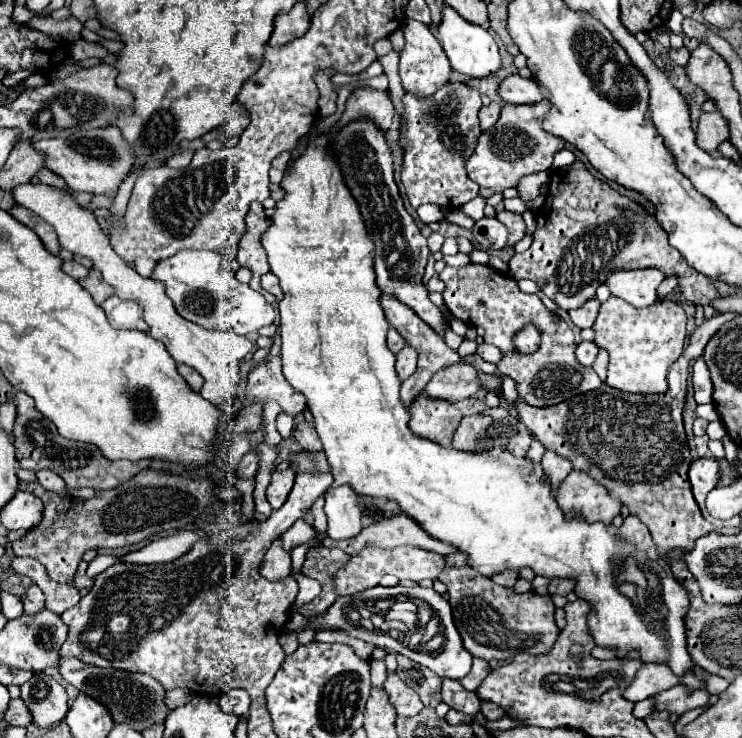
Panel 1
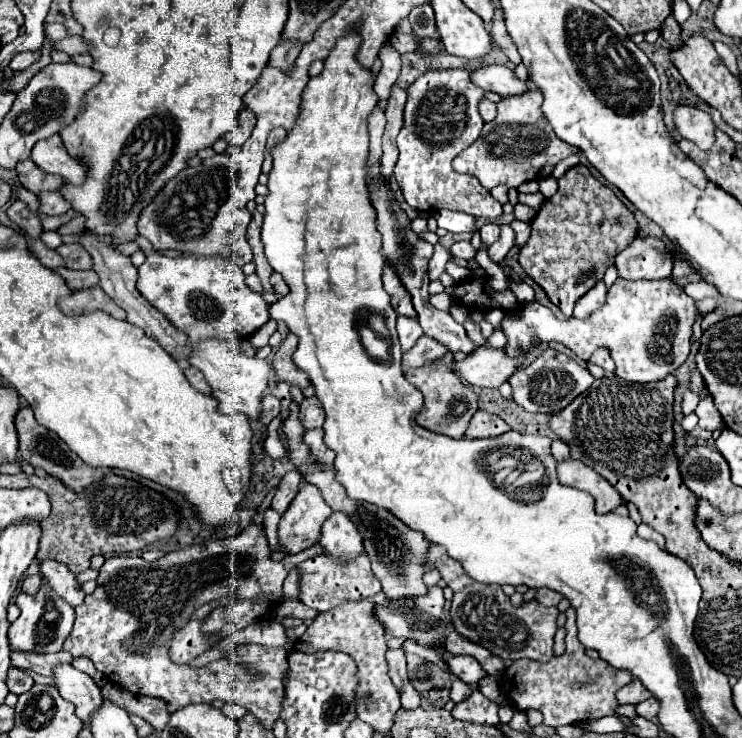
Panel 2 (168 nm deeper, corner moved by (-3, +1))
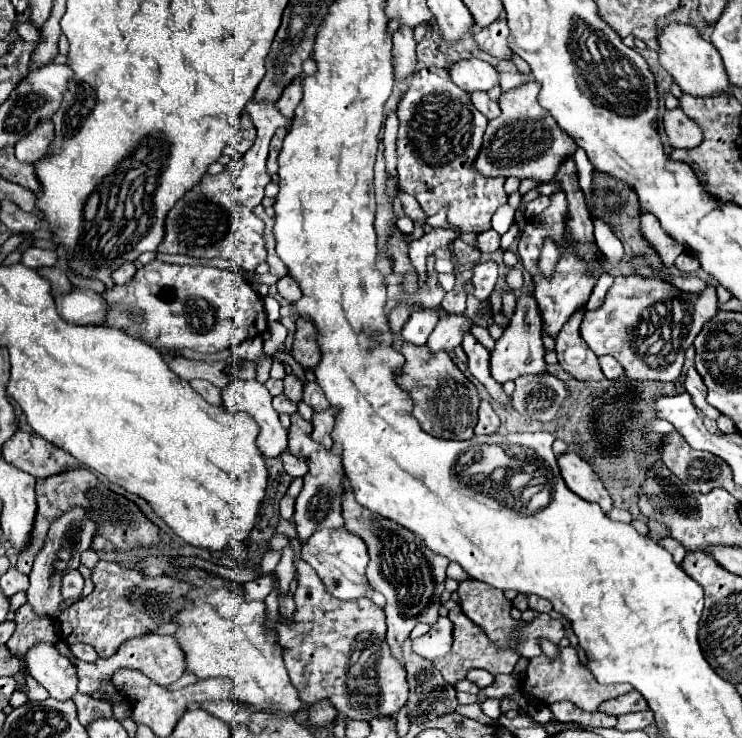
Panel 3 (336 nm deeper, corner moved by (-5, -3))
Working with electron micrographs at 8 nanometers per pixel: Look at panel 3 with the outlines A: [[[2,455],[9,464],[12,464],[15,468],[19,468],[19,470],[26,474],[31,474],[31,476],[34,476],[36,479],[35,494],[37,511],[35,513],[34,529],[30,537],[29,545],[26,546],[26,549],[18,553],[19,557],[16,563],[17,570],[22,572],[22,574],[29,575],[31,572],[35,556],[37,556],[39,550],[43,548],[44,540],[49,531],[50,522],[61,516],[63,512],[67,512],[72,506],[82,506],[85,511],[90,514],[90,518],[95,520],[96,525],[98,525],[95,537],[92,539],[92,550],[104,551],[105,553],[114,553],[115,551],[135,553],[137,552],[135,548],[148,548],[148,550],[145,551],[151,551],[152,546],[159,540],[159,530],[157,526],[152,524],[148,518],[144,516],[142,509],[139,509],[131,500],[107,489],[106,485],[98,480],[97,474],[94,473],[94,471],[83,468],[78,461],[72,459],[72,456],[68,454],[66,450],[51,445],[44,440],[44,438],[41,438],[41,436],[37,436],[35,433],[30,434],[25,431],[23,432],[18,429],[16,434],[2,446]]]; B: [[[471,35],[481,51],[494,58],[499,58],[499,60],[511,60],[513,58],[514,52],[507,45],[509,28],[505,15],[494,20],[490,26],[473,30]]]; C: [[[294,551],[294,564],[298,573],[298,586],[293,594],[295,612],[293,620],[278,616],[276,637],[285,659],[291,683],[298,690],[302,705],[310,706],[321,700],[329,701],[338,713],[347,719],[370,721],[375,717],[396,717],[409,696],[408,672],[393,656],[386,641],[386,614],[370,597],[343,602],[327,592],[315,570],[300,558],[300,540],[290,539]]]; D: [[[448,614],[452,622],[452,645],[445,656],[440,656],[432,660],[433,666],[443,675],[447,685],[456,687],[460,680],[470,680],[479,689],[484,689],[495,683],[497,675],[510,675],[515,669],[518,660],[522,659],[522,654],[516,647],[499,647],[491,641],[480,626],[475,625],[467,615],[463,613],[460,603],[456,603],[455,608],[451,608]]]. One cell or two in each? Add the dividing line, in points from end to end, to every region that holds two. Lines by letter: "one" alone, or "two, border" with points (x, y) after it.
A: two, border (80, 466), (65, 468), (58, 473), (36, 479)
B: one
C: one
D: two, border (495, 677), (487, 669), (474, 668), (466, 674), (466, 678)

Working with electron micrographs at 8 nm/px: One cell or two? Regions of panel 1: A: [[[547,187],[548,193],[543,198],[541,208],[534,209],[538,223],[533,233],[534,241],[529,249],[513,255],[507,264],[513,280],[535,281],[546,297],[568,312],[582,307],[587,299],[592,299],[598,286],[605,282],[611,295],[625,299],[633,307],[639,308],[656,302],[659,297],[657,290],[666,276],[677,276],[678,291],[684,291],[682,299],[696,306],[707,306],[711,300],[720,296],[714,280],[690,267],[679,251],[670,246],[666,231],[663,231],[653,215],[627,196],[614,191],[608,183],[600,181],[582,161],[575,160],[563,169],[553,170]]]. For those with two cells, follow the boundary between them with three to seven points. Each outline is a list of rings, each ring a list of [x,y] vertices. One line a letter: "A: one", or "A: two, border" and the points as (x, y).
A: two, border (667, 275), (654, 267), (622, 268), (612, 270), (605, 278), (605, 281)

